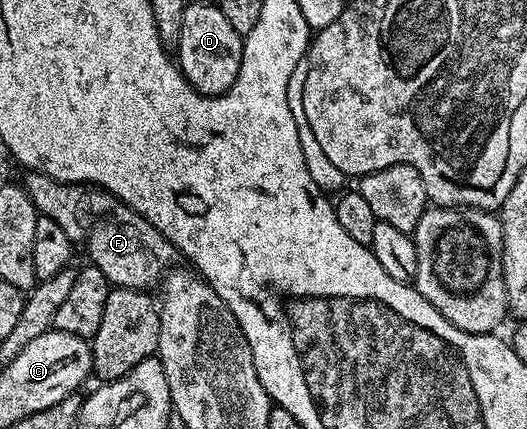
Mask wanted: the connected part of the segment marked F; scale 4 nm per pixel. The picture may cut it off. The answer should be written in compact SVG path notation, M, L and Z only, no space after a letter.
M32 172L24 175L23 185L29 194L29 199L35 204L38 215L43 218L55 220L63 232L67 232L70 242L85 249L85 254L90 263L107 276L110 284L117 288L126 290L148 291L149 286L153 286L162 281L174 269L173 261L178 261L179 255L174 246L167 241L162 234L154 228L147 219L139 216L127 204L123 204L121 199L113 194L107 193L96 186L83 186L75 182L60 182L46 174L35 174Z

